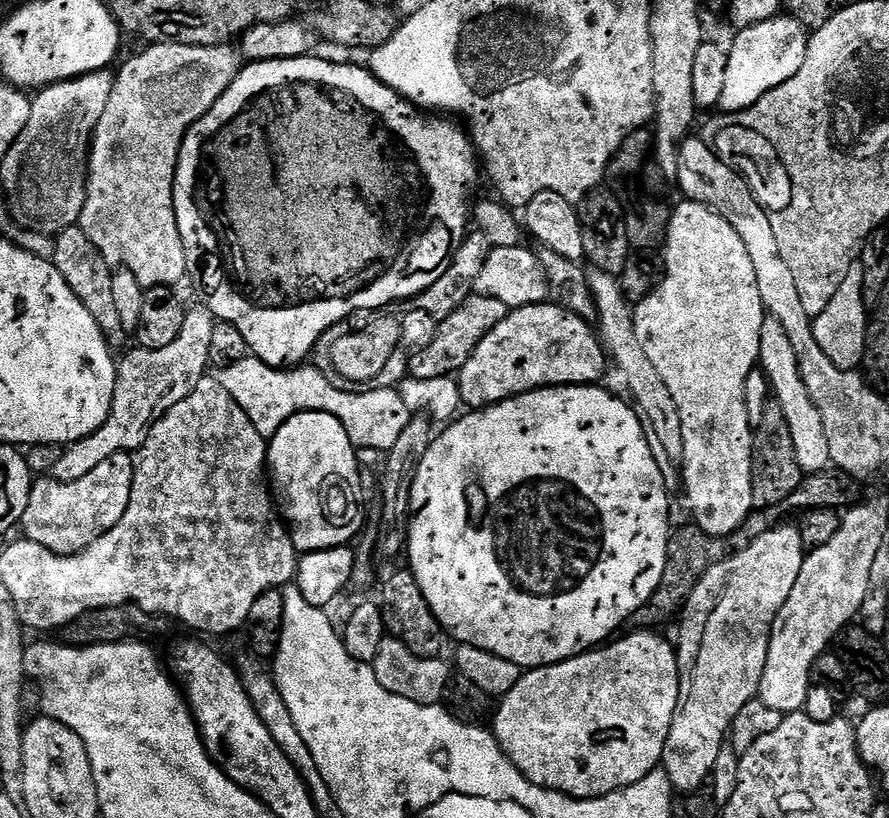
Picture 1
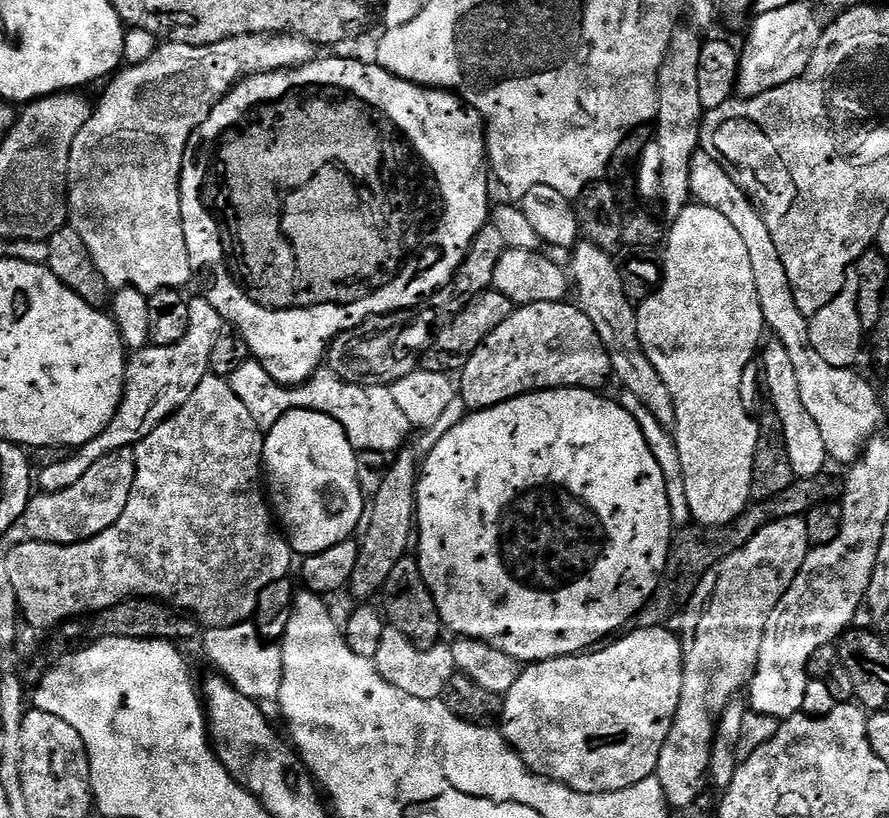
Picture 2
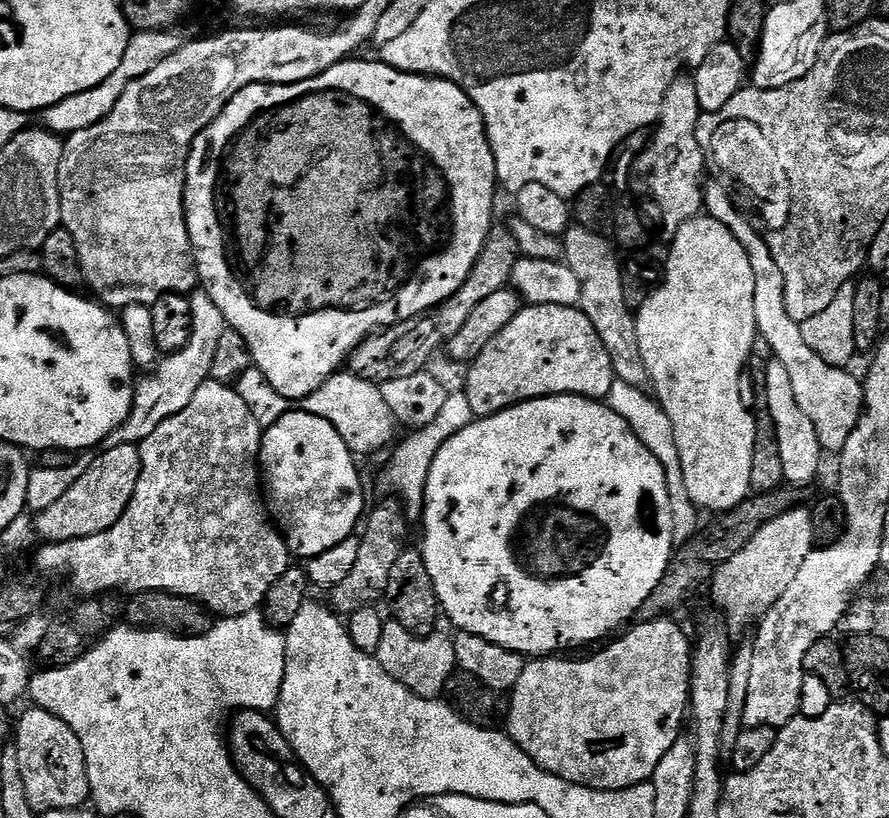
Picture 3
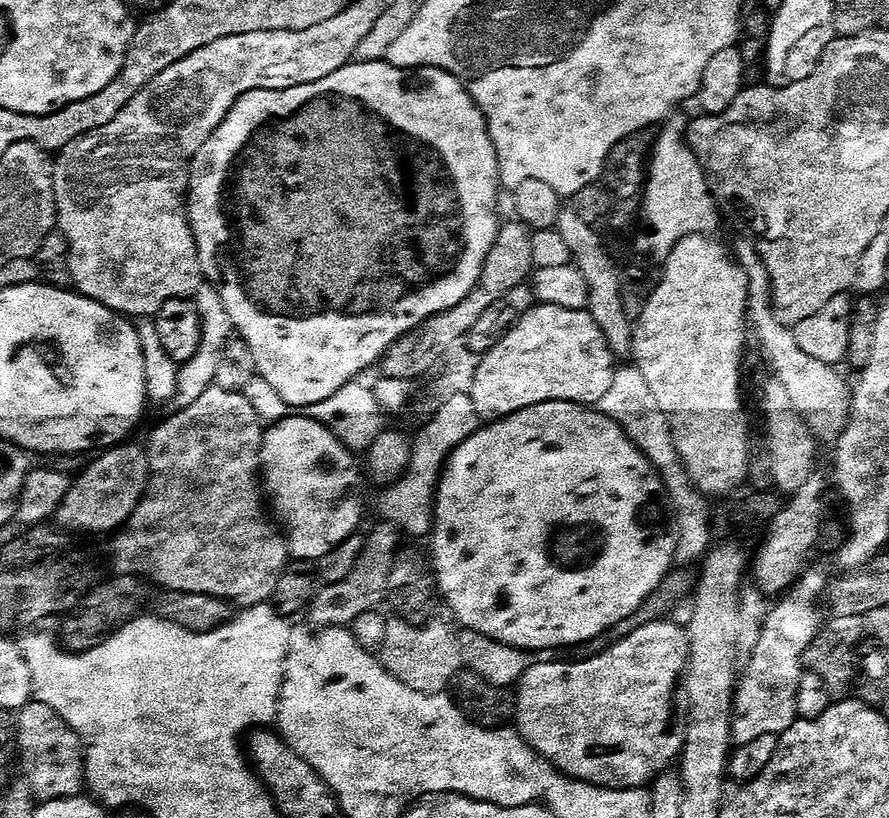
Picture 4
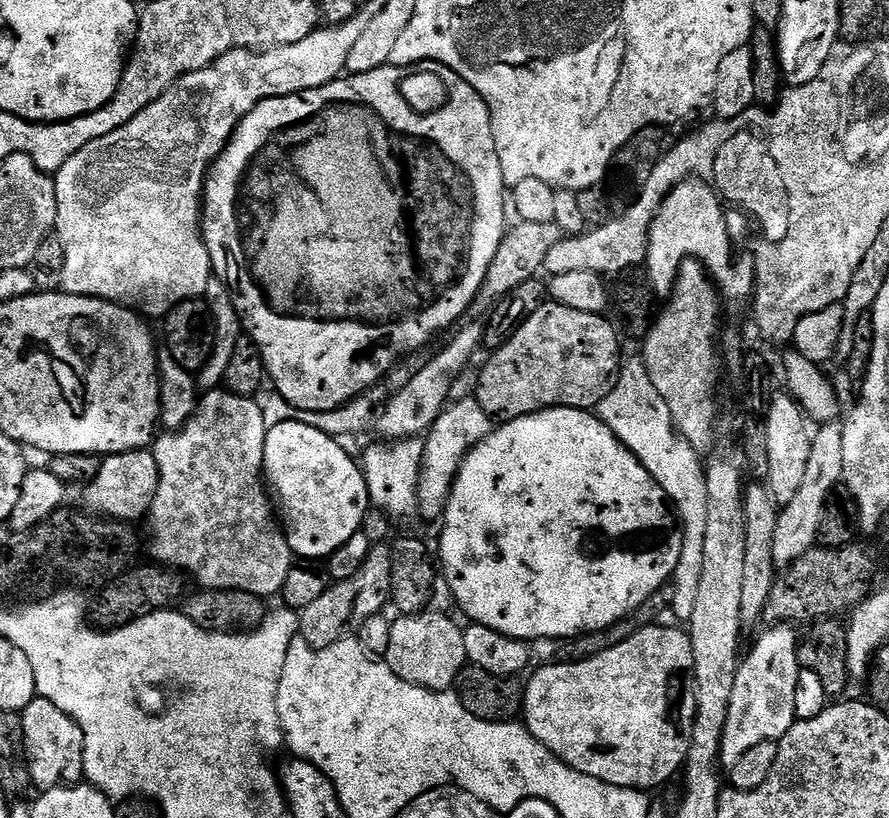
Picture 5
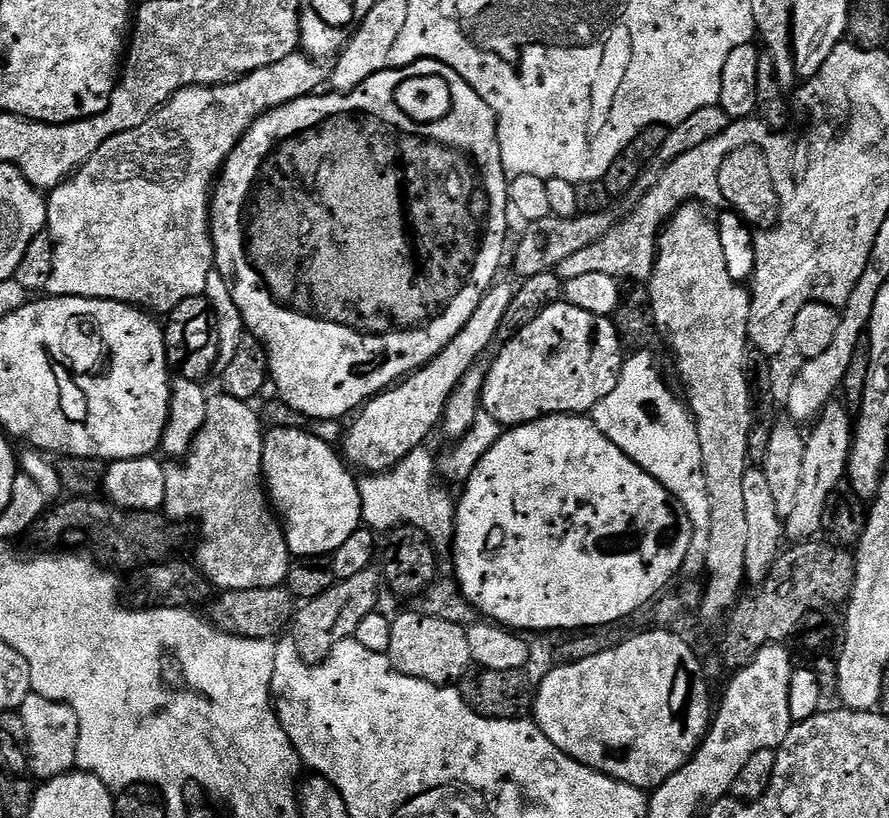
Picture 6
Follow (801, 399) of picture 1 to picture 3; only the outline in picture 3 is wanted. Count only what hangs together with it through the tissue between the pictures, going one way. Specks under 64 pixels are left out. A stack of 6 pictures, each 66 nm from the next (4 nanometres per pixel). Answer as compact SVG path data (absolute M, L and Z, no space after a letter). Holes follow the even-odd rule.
M775 359L769 364L768 373L764 376L764 400L768 403L768 416L776 427L774 435L778 442L778 454L782 454L782 474L789 485L808 484L820 472L822 449L818 442L818 430L814 430L814 422L802 414L802 406L798 406L798 398L794 398L794 385L790 382L786 366Z

